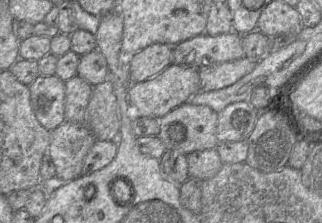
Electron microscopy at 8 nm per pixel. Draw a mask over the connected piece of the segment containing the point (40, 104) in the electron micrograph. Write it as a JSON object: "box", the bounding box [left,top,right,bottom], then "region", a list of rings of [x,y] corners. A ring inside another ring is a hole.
{"box":[29,75,65,131],"region":[[[39,75],[29,89],[31,106],[44,128],[52,131],[65,122],[65,81],[57,75]]]}

